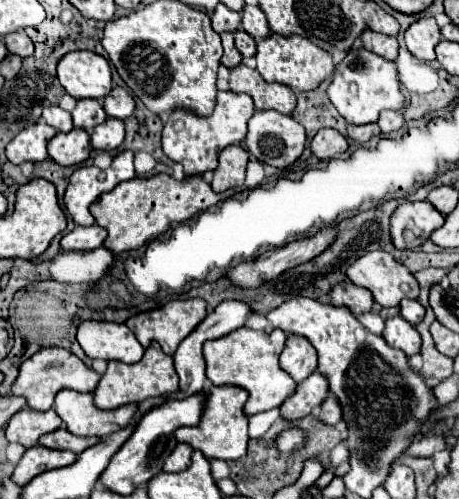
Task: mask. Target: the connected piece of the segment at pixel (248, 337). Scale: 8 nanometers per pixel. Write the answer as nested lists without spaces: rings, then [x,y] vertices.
[[[242,326],[230,332],[228,336],[208,340],[204,344],[206,376],[212,380],[214,386],[234,384],[246,388],[250,394],[244,406],[246,416],[272,410],[280,406],[296,390],[296,382],[292,380],[292,376],[288,376],[278,364],[278,356],[284,344],[286,344],[286,334],[282,330],[274,330],[272,334],[266,334],[262,330],[252,330]]]

